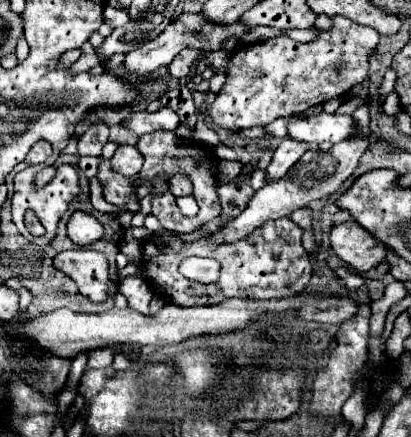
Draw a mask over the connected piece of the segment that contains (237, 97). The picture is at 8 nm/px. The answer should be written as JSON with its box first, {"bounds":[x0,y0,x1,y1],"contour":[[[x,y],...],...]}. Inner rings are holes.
{"bounds":[208,17,380,129],"contour":[[[334,17],[334,27],[330,31],[320,31],[318,39],[312,43],[298,43],[288,37],[278,37],[278,39],[268,39],[264,43],[256,45],[246,45],[236,49],[230,57],[228,65],[228,75],[226,75],[226,85],[220,95],[216,95],[216,101],[210,105],[208,115],[210,119],[224,127],[224,129],[234,129],[234,127],[254,127],[254,125],[268,125],[278,117],[286,115],[304,115],[310,107],[320,105],[332,97],[338,97],[352,89],[354,85],[362,83],[368,75],[368,57],[376,49],[380,41],[380,33],[372,27],[352,23],[346,17]],[[340,63],[340,71],[336,71],[336,65]]]}

